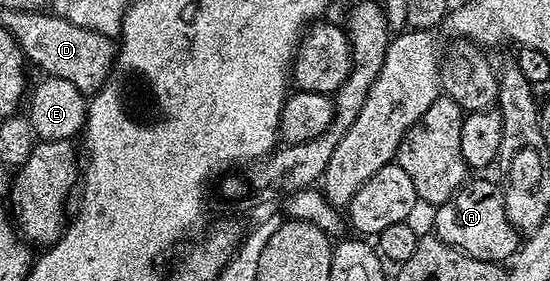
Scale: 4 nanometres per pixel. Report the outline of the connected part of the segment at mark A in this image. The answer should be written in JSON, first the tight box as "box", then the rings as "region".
{"box":[434,180,521,263],"region":[[[468,180],[444,205],[438,206],[434,213],[434,236],[453,247],[465,250],[473,255],[473,259],[507,263],[519,250],[521,234],[505,215],[503,191],[496,182],[494,185],[491,181]]]}

